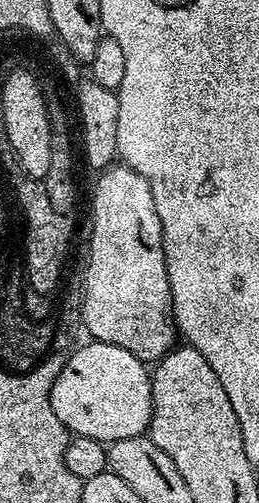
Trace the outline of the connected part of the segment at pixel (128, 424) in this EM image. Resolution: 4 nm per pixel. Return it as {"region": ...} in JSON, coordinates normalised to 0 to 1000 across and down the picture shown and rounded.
{"region":[[[382,680],[336,682],[301,696],[293,692],[251,714],[239,736],[216,746],[216,757],[201,763],[208,823],[224,823],[224,831],[255,845],[266,861],[390,879],[560,865],[571,841],[587,837],[587,750],[560,718],[502,704],[502,696],[471,696],[471,688],[425,688]]]}

